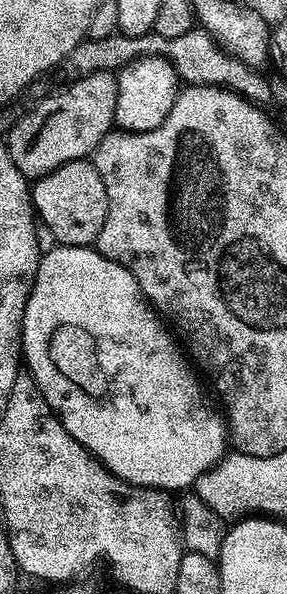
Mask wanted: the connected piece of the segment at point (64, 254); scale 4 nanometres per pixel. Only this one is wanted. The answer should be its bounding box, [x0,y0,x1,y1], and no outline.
[21,244,229,490]

